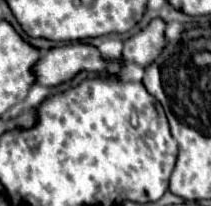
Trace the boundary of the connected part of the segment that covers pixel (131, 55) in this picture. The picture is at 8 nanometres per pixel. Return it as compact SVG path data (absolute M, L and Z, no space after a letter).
M154 18L144 30L140 30L138 34L134 34L124 42L122 58L136 62L140 66L152 64L160 56L166 44L164 30L166 30L166 22L162 18Z

